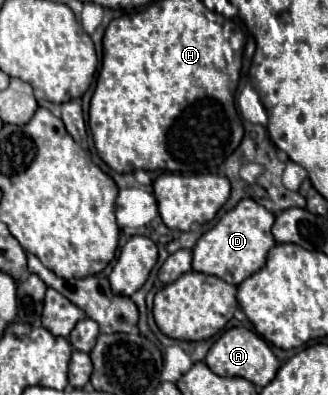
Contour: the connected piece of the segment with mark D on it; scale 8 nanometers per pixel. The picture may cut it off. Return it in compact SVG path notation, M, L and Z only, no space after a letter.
M242 199L232 211L228 211L208 233L204 233L192 249L192 271L214 275L226 283L240 285L246 277L258 273L266 265L268 251L276 245L270 229L274 215L258 205L254 199Z

